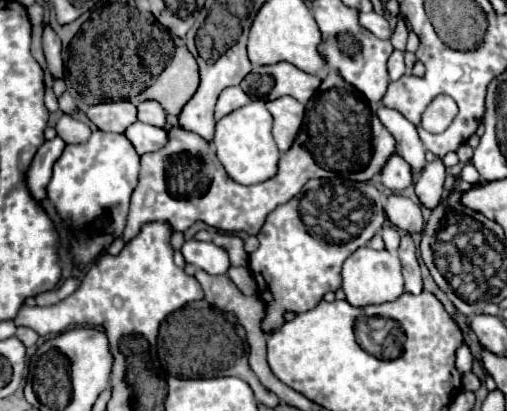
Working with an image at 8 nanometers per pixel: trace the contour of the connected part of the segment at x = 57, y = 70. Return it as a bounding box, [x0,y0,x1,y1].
[42,25,64,77]

